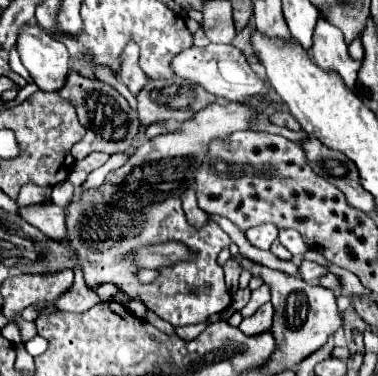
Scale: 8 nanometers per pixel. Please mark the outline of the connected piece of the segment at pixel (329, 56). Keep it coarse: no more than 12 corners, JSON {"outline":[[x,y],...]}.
{"outline":[[321,18],[311,52],[319,68],[337,72],[357,92],[361,60],[349,56],[339,28]]}

